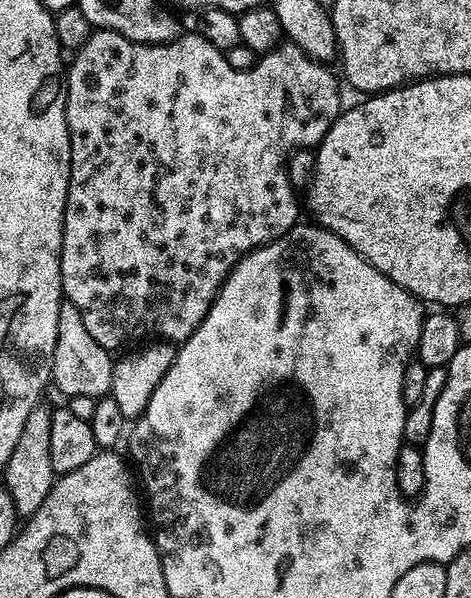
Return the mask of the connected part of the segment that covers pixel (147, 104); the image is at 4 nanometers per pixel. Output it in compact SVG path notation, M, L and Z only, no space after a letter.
M97 30L90 33L72 57L73 63L67 66L65 90L65 115L71 140L71 176L61 245L61 293L64 301L79 308L79 316L83 316L87 332L91 332L104 350L116 352L120 346L128 344L129 338L137 343L160 340L180 344L197 331L197 325L207 316L234 266L258 246L266 246L298 225L297 198L285 171L285 157L296 146L313 148L324 140L325 133L343 110L337 82L328 65L308 58L292 44L282 44L258 57L257 63L249 70L236 70L231 68L228 57L214 48L200 32L182 33L176 42L169 42L166 46L145 46L141 42L127 40L114 30Z

